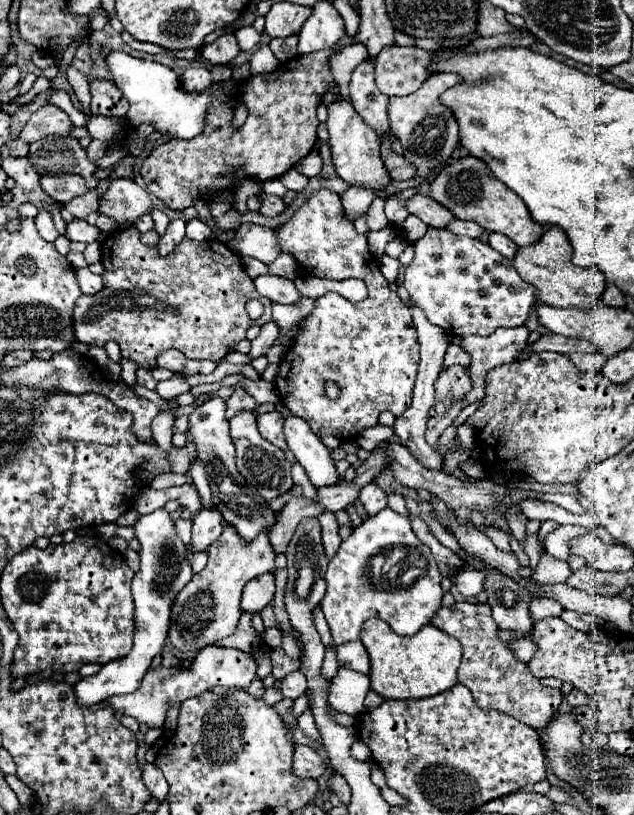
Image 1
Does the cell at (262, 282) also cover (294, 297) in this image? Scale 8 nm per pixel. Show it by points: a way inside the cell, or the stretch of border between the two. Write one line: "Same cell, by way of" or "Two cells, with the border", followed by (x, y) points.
Same cell, by way of (291, 294)

